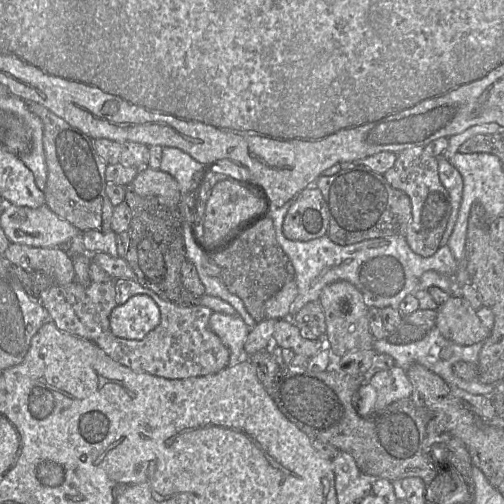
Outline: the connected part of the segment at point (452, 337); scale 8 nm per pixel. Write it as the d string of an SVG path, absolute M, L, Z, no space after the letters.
M450 296L436 309L435 327L447 340L461 346L483 342L489 330L482 324L469 302L462 296Z

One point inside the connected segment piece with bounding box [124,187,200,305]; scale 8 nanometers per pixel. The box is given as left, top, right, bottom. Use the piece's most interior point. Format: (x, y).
(156, 252)

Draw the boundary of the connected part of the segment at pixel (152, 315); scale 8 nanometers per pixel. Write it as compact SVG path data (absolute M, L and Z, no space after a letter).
M137 294L116 306L110 314L112 333L120 338L139 340L160 322L160 309L147 295Z

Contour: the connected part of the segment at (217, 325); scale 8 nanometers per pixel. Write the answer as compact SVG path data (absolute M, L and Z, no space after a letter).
M214 311L210 316L209 326L230 351L229 364L227 366L235 365L247 359L244 342L250 332L250 328L237 313L228 315Z

